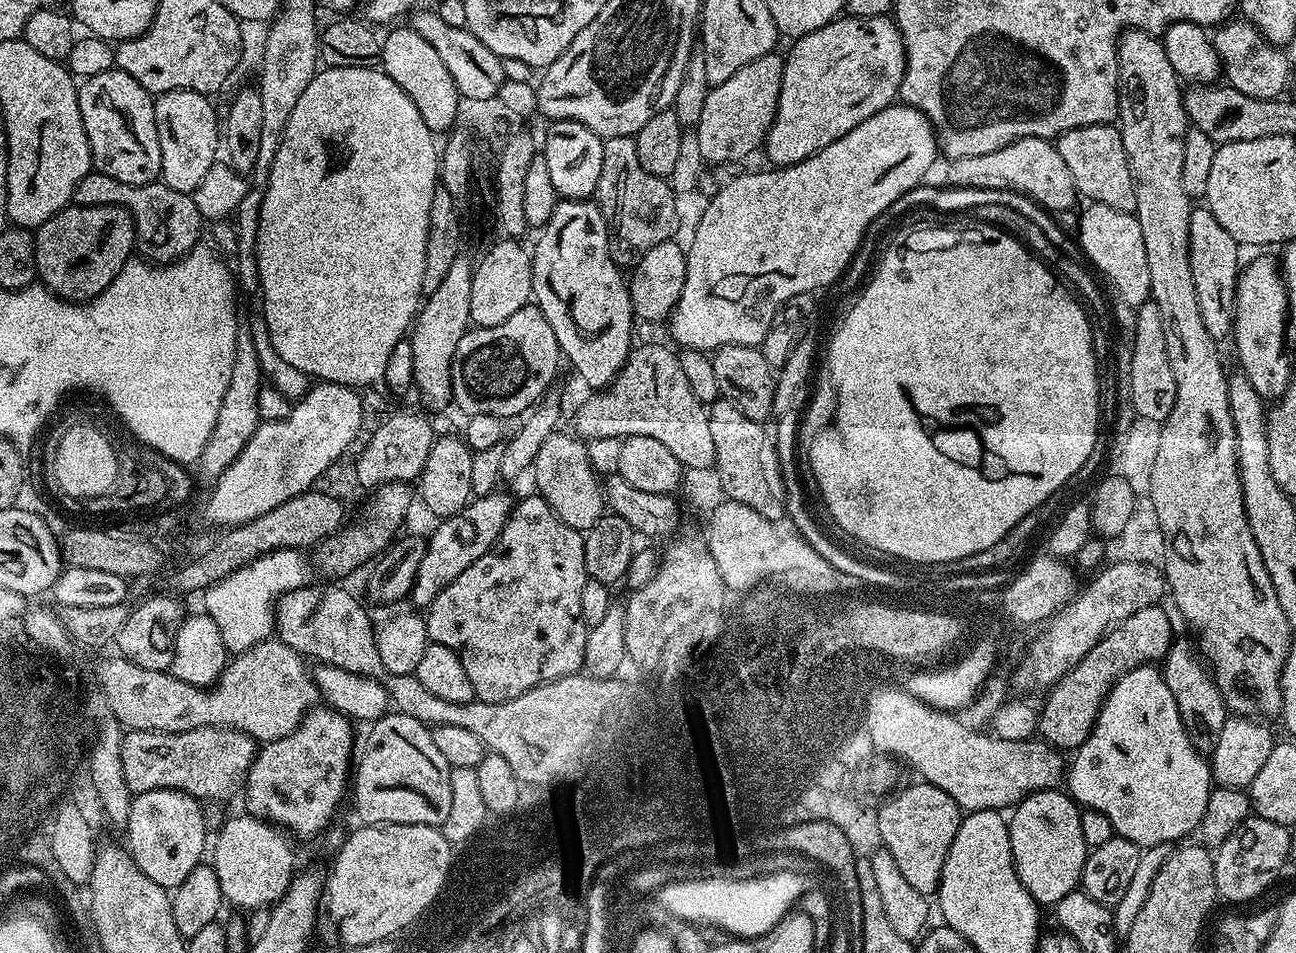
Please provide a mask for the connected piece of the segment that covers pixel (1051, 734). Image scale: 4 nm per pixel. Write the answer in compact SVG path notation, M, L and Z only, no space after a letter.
M1153 606L1138 610L1138 614L1130 614L1130 618L1101 636L1098 643L1061 680L1047 689L1043 697L1044 709L1040 708L1038 712L1038 732L1053 748L1079 748L1082 742L1086 742L1112 685L1141 664L1155 665L1163 661L1172 645L1174 633L1172 620L1162 609Z

